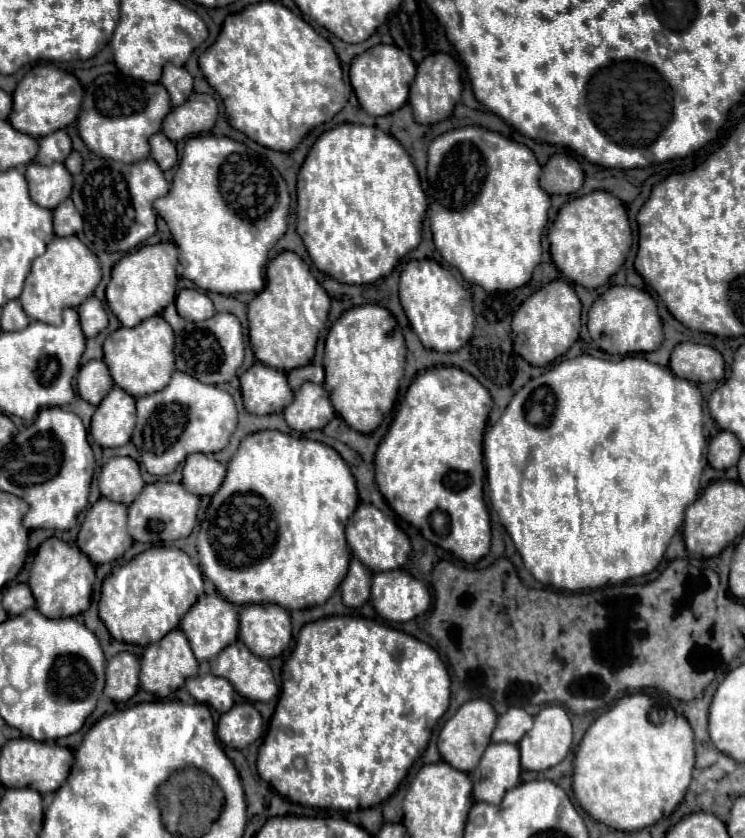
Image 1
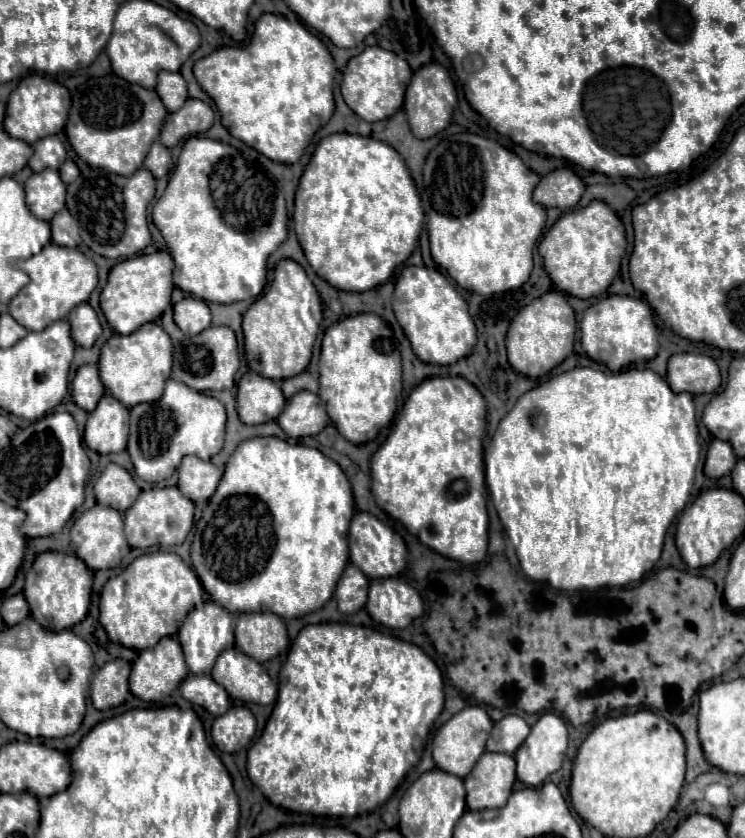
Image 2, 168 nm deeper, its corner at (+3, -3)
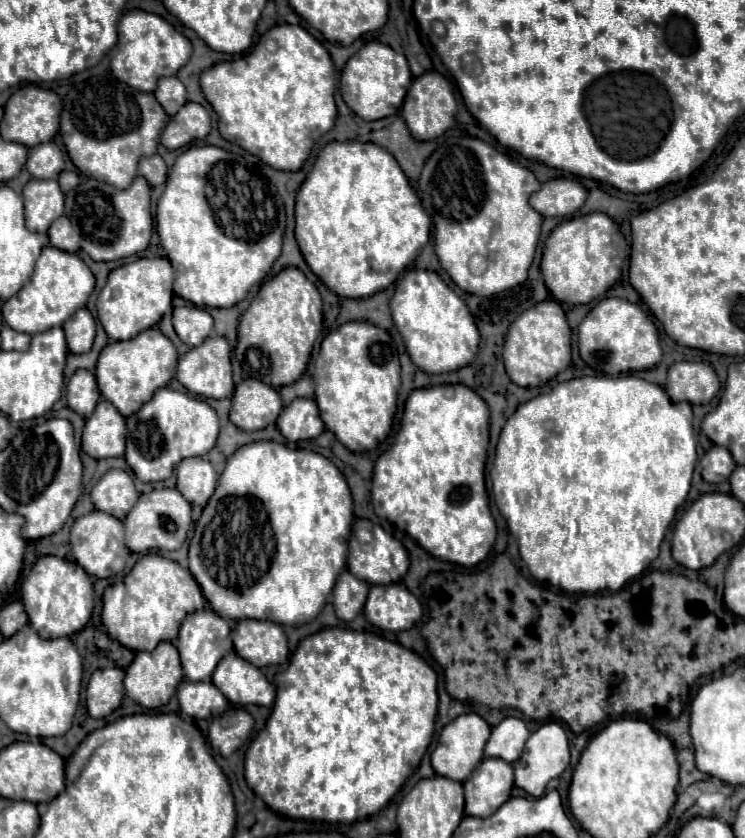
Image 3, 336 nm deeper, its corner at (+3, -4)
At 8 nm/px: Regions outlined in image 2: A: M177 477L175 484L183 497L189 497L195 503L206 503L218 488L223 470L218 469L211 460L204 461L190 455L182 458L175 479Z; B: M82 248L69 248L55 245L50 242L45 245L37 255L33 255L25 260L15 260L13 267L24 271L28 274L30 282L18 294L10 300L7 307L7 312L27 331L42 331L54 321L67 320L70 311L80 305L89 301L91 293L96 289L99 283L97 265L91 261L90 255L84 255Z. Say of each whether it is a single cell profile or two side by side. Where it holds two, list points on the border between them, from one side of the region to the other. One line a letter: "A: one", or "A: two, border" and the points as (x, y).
A: one
B: one

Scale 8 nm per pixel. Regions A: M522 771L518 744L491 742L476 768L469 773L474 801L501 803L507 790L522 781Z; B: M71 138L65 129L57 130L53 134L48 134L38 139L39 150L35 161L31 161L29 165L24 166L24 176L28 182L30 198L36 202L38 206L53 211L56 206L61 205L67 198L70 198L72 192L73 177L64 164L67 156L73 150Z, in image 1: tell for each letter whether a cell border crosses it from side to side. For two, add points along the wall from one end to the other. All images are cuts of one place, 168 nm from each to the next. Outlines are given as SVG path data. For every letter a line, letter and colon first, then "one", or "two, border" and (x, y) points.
A: one
B: two, border (35, 161), (45, 165), (49, 165), (54, 161), (63, 162)

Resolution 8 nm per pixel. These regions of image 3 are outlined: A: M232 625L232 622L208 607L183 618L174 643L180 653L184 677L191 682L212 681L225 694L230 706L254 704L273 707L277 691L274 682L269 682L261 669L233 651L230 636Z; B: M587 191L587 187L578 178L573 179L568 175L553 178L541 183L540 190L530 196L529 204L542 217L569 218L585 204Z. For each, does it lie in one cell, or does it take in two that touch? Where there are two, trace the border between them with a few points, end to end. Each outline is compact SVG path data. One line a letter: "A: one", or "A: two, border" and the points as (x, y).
A: two, border (232, 651), (230, 650), (217, 662), (211, 674), (211, 680)
B: one

